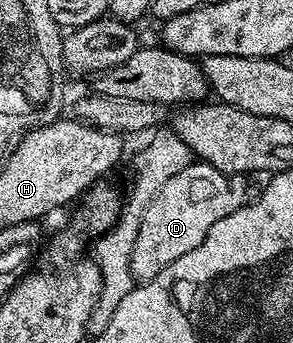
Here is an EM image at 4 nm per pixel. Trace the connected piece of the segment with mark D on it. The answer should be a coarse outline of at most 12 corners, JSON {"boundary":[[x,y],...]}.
{"boundary":[[191,163],[140,214],[138,282],[195,251],[238,208],[226,174]]}

